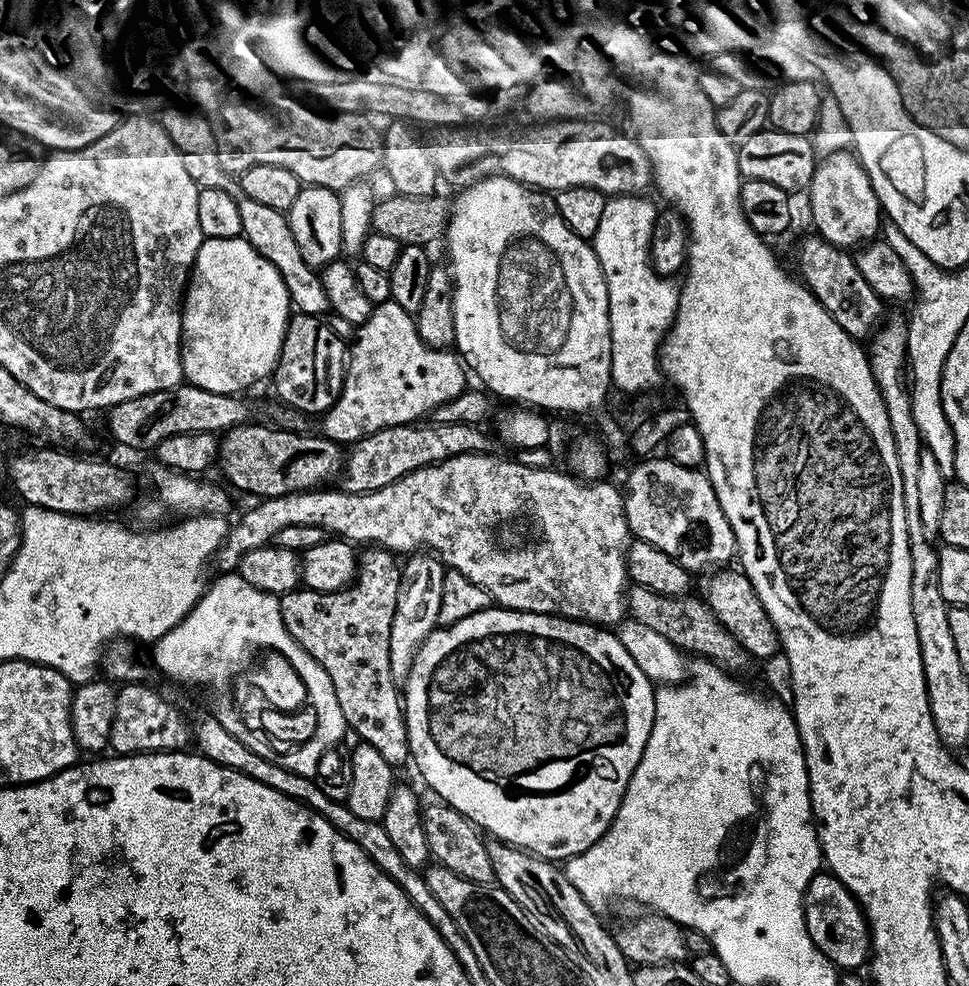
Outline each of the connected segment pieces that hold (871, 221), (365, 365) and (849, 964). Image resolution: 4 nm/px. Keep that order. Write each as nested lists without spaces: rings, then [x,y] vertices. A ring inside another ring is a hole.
[[[855,151],[829,152],[817,163],[806,193],[815,231],[835,248],[855,250],[881,235],[882,209]]]
[[[387,300],[373,307],[370,318],[355,329],[356,345],[351,345],[346,356],[344,385],[340,397],[330,411],[323,413],[323,435],[335,440],[341,446],[351,446],[383,428],[399,424],[415,424],[423,421],[434,409],[458,398],[466,387],[464,381],[465,365],[455,351],[431,348],[422,342],[416,329],[413,313],[402,310],[398,302]]]
[[[817,874],[804,891],[804,921],[810,938],[822,950],[830,963],[840,970],[860,970],[865,967],[872,950],[872,938],[868,931],[868,917],[850,890],[831,874]]]

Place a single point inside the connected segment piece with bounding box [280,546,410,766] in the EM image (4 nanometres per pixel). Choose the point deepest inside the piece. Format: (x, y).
(348, 632)

